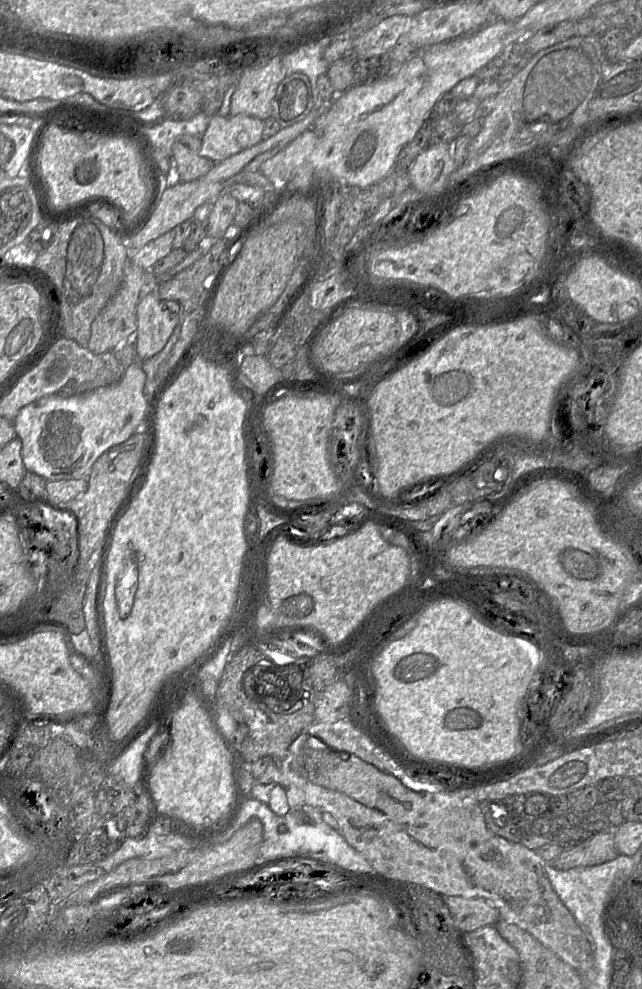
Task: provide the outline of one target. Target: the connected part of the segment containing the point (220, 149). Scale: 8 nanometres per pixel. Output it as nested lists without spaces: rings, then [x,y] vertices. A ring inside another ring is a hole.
[[[247,114],[210,117],[199,154],[220,162],[262,141],[264,121]]]

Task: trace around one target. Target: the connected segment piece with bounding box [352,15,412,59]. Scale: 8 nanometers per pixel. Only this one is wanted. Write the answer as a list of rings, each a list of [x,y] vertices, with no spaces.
[[[393,15],[353,37],[353,48],[360,59],[380,58],[394,47],[398,39],[410,30],[412,16]]]

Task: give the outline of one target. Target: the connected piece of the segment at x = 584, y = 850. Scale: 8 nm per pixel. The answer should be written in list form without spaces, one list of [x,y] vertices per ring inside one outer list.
[[[607,829],[565,848],[552,863],[556,869],[569,870],[579,866],[593,866],[615,859],[619,855],[614,842],[614,830]]]

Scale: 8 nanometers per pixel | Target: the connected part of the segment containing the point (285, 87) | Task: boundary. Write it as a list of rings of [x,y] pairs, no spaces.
[[[302,73],[285,76],[279,83],[272,100],[272,117],[288,127],[308,115],[315,108],[311,83]]]

